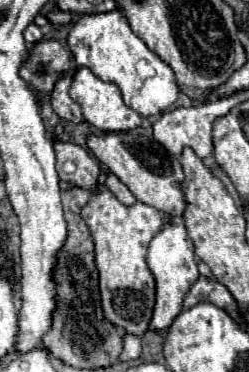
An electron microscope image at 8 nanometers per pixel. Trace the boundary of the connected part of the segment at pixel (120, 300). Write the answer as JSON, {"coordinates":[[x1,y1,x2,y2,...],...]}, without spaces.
{"coordinates":[[103,186,97,194,91,194,91,200,81,210,81,216,95,240,103,316,123,332,141,338,149,328,155,306,155,280,145,264,145,256,151,238,163,226,163,214,143,202,125,206]]}

